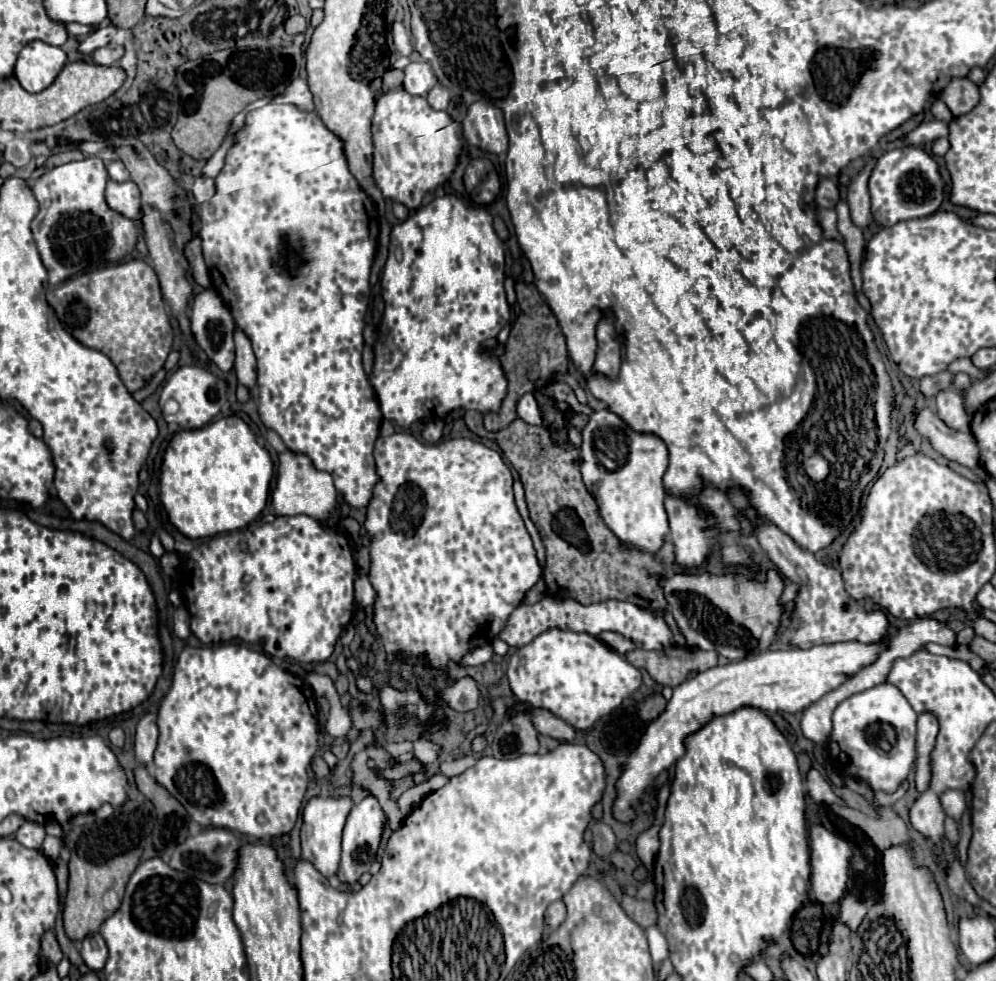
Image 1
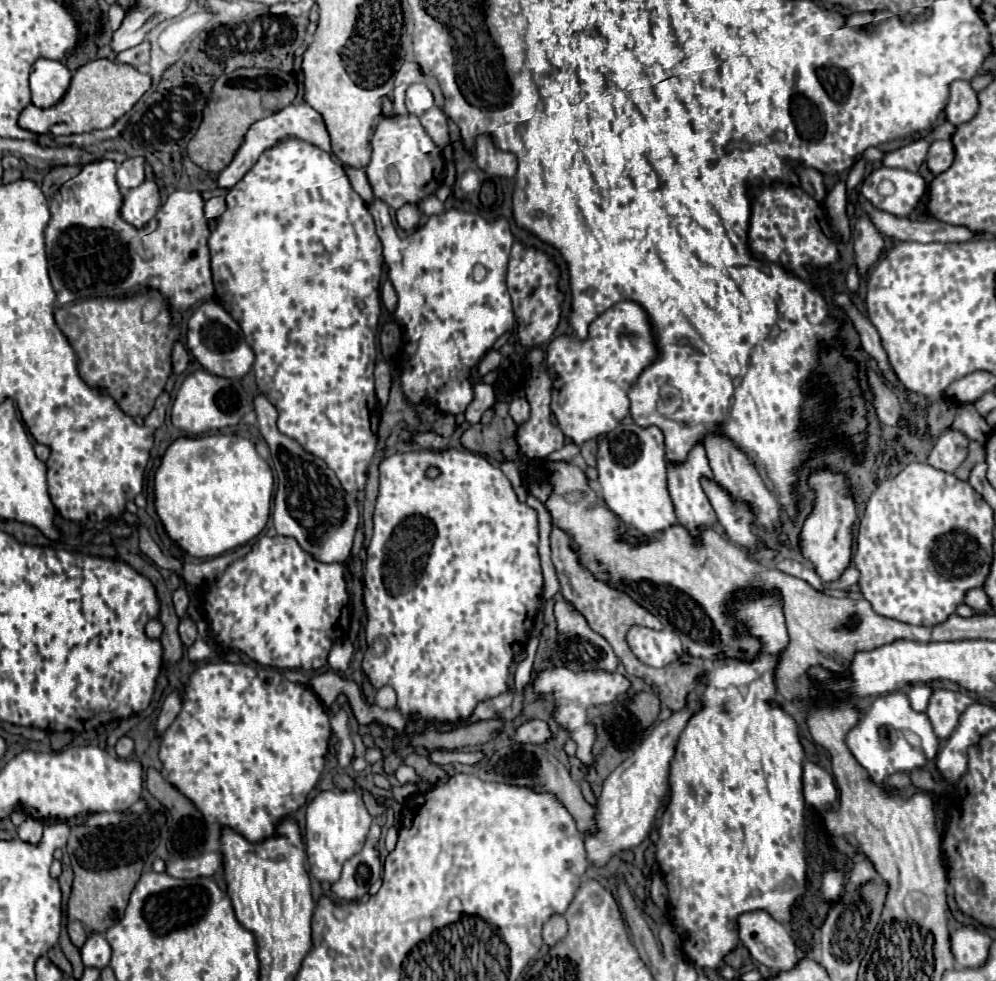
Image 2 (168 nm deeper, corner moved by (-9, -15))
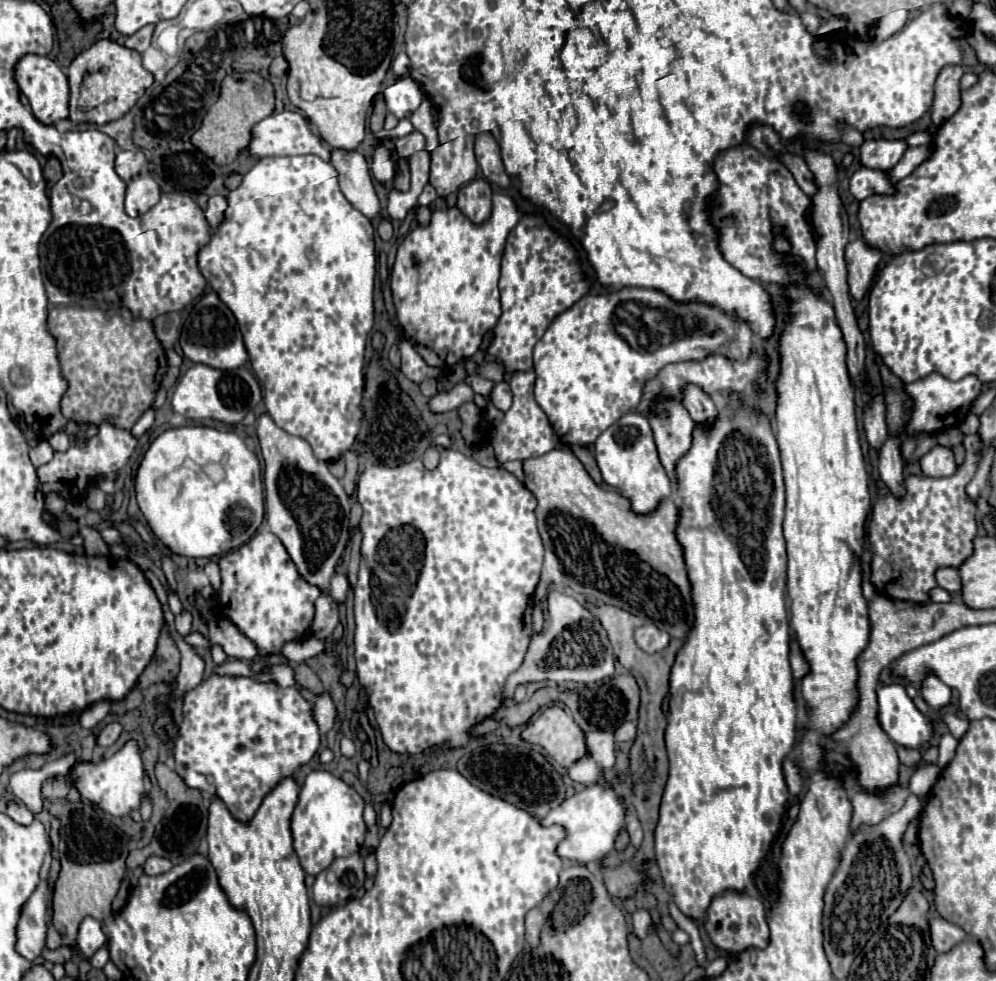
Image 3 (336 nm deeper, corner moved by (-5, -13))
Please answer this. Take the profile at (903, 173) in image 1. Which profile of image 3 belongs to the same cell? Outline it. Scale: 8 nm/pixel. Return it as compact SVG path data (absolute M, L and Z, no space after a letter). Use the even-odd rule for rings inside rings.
M860 168L850 178L850 194L856 200L864 200L872 194L892 194L892 192L894 192L894 184L880 170Z

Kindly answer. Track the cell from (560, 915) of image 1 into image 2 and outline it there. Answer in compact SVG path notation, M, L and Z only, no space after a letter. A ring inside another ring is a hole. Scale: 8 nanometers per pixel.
M554 914L546 924L544 924L544 930L542 930L542 938L548 946L554 946L558 944L568 932L568 924L564 920L564 916L560 914Z

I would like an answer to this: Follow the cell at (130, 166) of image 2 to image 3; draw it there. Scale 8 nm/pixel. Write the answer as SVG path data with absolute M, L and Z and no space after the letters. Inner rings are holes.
M120 150L116 154L116 174L124 180L130 182L146 164L144 152L132 152L132 150Z

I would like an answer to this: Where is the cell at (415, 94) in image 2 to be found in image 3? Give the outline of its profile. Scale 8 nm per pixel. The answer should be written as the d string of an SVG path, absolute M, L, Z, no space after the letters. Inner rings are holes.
M412 78L396 80L392 86L384 90L384 102L388 106L388 112L394 114L398 120L408 118L420 106L422 98L424 94Z

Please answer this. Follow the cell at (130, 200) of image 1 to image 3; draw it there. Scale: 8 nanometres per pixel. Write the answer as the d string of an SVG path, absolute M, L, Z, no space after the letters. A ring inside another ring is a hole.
M140 172L128 182L126 188L126 214L140 216L146 214L160 200L160 188L150 172Z

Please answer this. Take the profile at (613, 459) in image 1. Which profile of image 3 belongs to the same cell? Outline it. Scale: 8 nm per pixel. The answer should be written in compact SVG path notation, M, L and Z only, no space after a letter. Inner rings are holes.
M638 412L624 414L614 426L606 428L596 438L596 462L602 472L602 478L608 486L618 488L632 502L632 510L636 514L652 512L662 498L672 494L670 478L666 478L666 470L662 470L662 462L656 452L656 444L652 438L652 428L648 418Z

